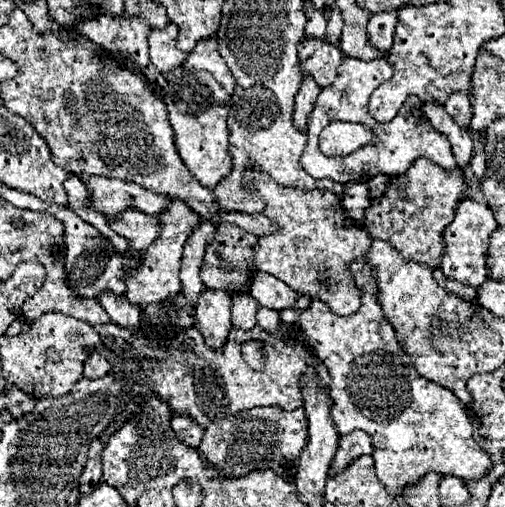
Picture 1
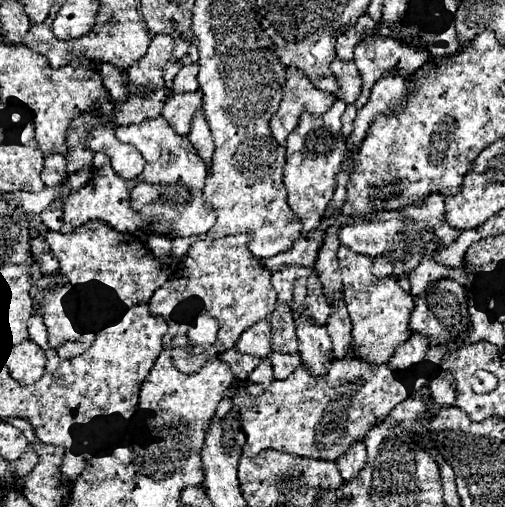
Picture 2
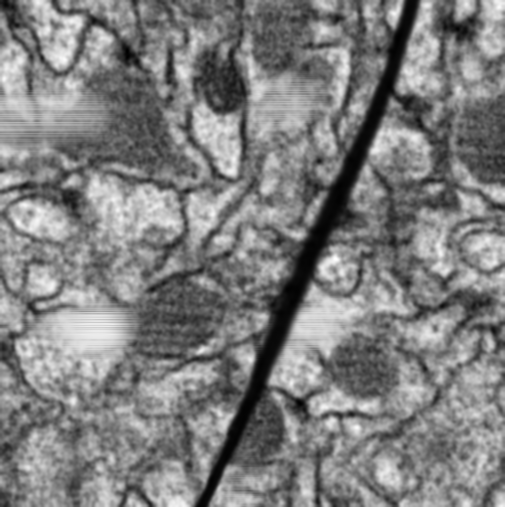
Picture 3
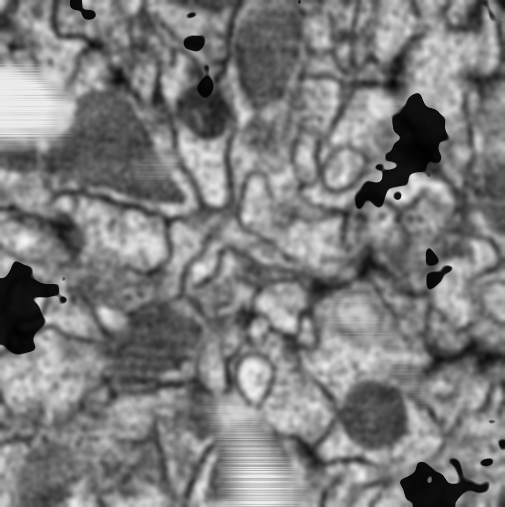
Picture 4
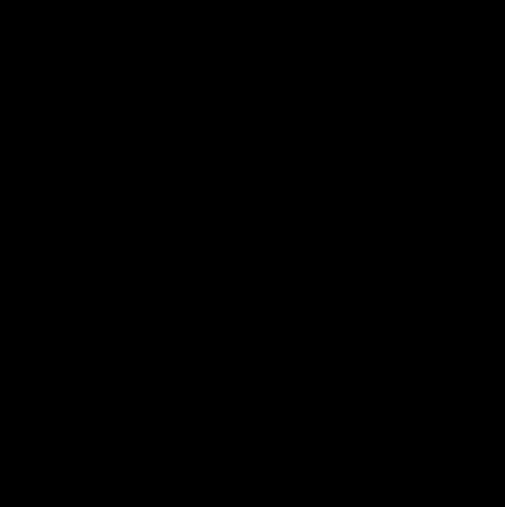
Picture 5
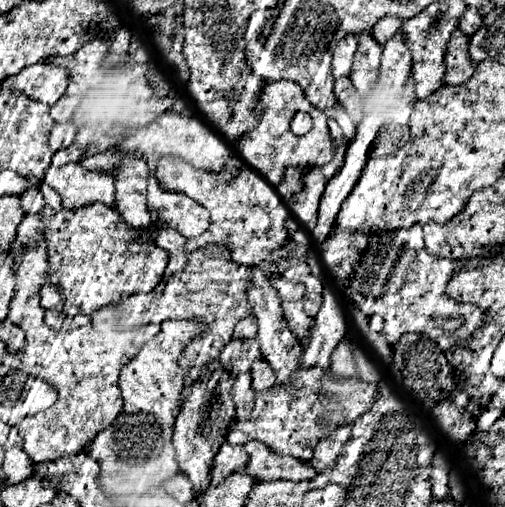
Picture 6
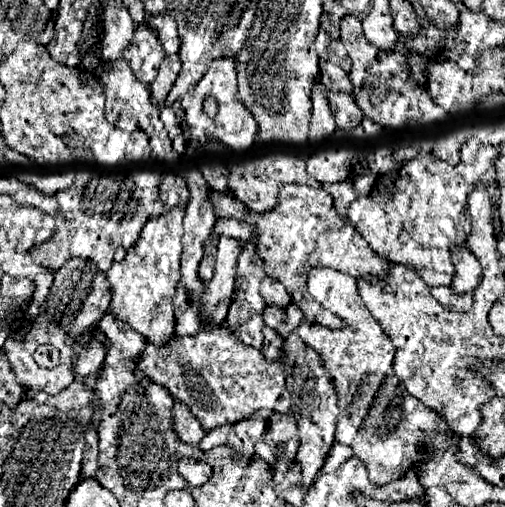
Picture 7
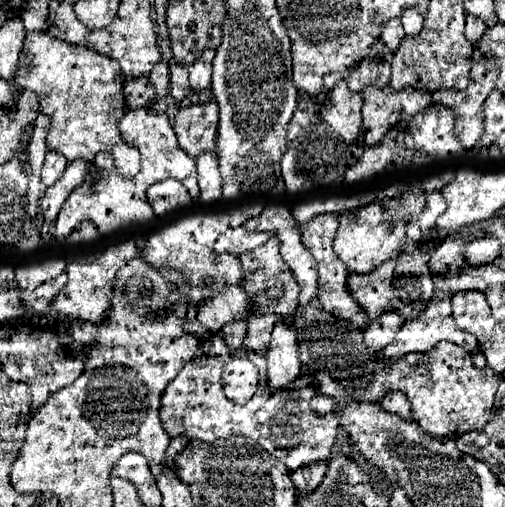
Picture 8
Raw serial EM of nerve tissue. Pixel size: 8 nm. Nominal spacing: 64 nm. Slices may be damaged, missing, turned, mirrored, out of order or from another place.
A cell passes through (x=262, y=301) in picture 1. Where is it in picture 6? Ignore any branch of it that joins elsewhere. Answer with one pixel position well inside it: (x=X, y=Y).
(x=247, y=329)

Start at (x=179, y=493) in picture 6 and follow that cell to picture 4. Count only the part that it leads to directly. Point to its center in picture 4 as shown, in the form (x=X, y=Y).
(x=357, y=474)

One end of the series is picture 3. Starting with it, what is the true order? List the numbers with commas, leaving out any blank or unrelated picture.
3, 4, 8, 1, 2, 7, 6

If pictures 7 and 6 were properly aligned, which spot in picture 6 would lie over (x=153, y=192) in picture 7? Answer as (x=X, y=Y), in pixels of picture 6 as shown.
(x=342, y=267)

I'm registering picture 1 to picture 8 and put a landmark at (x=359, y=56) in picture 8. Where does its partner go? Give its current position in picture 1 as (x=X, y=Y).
(x=154, y=3)

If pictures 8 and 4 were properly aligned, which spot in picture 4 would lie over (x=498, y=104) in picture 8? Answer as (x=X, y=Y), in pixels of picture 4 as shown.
(x=25, y=46)

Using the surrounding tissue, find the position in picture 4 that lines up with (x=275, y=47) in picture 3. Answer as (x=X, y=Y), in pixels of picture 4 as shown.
(x=262, y=75)

